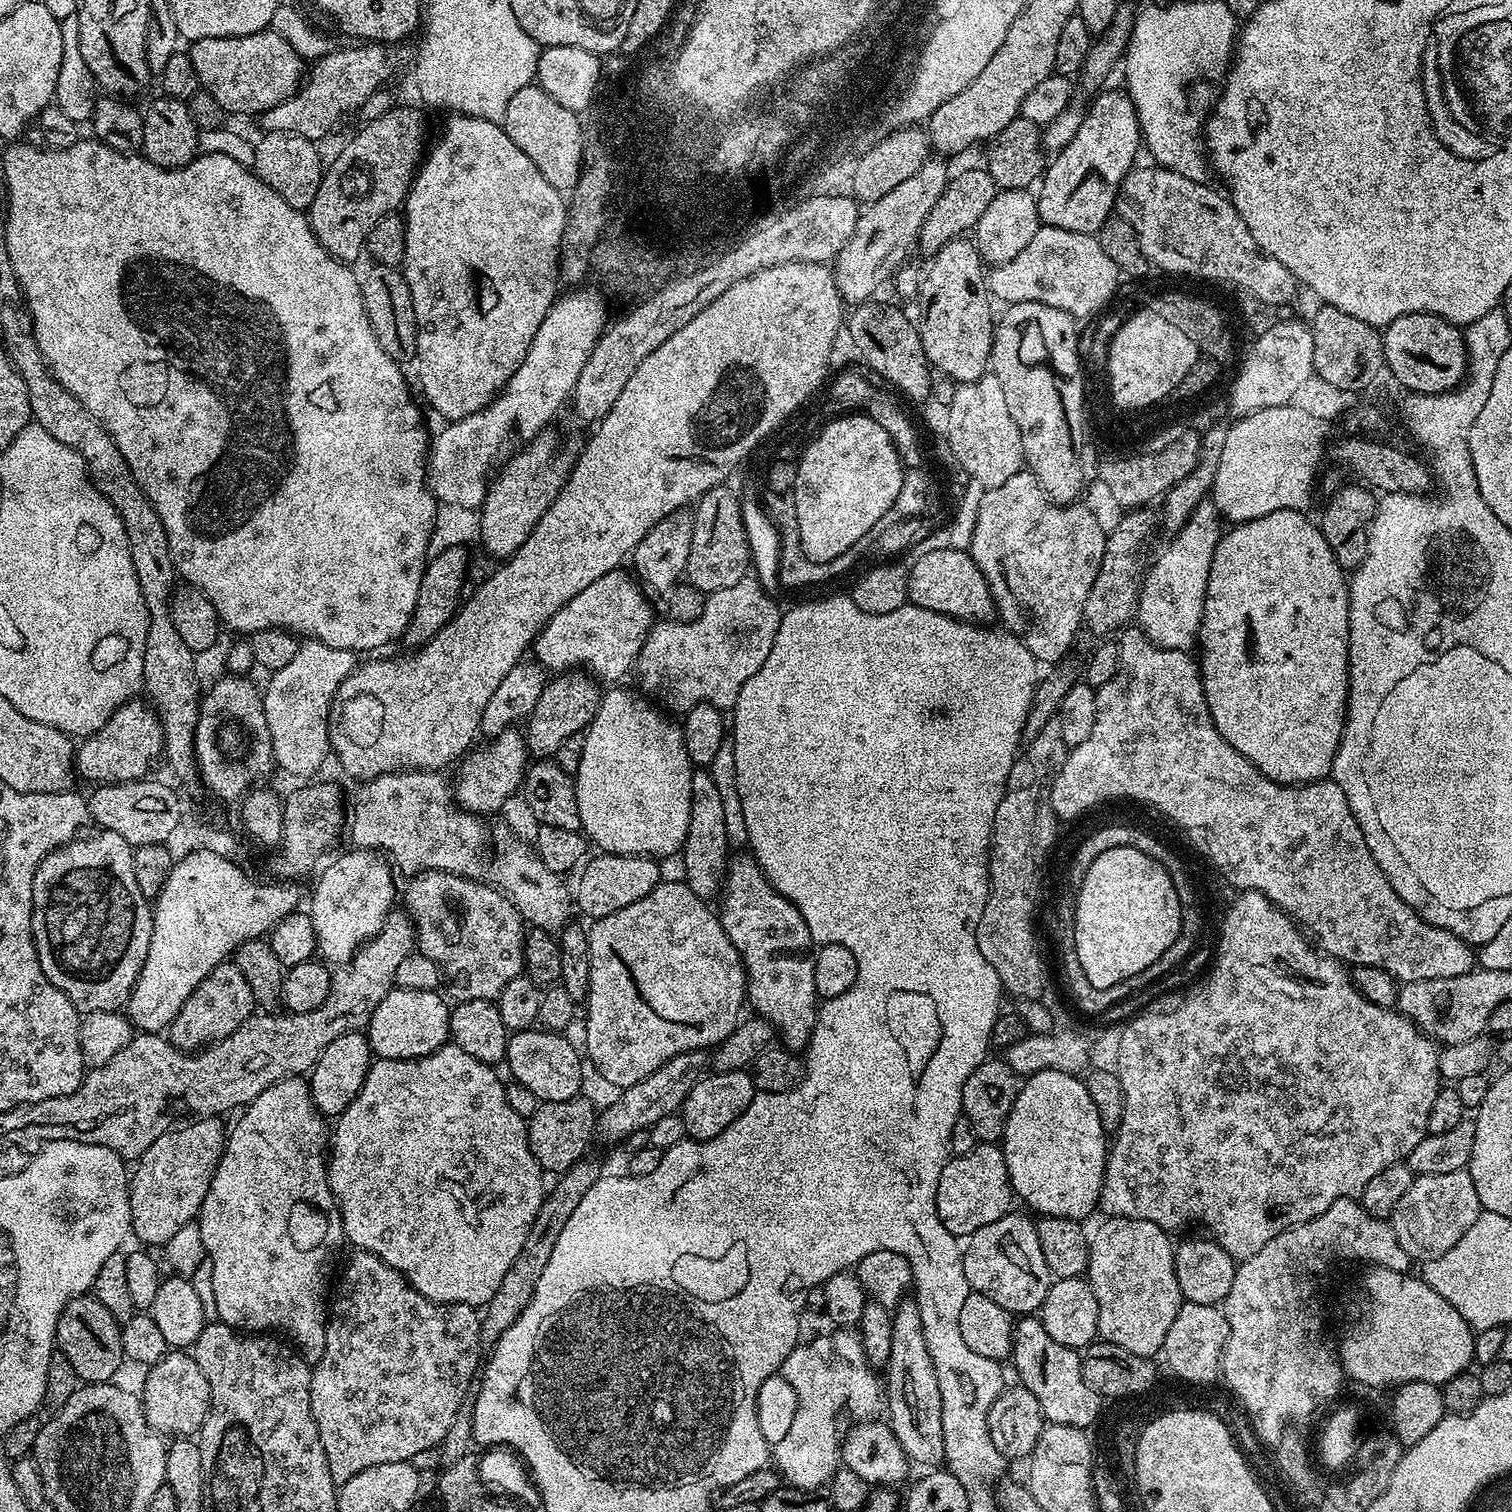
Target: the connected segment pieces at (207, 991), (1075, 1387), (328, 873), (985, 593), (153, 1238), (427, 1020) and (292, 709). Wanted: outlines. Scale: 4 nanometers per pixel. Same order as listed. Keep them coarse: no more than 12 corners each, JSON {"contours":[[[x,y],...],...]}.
{"contours":[[[236,963],[214,966],[166,1029],[183,1052],[234,1034],[256,1008]],[[1035,1315],[1015,1321],[1011,1362],[1047,1423],[1088,1430],[1096,1396],[1080,1352]],[[344,852],[312,890],[316,951],[347,964],[398,888],[381,853]],[[939,546],[908,568],[911,603],[984,622],[992,591],[971,555]],[[226,1124],[163,1132],[129,1177],[133,1237],[163,1246],[193,1223]],[[393,987],[366,1029],[382,1060],[449,1043],[439,991]],[[308,638],[263,689],[275,767],[312,778],[355,652]]]}

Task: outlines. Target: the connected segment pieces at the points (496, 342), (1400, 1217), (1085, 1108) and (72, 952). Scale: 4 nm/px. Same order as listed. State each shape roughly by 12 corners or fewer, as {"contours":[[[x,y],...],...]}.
{"contours":[[[452,114],[404,198],[420,388],[480,412],[558,298],[569,209]],[[1467,1170],[1416,1176],[1390,1223],[1409,1261],[1442,1258],[1481,1211]],[[1087,1083],[1019,1085],[1002,1147],[1013,1193],[1087,1221],[1109,1150]],[[103,830],[34,874],[38,962],[81,1014],[146,962],[133,845]]]}

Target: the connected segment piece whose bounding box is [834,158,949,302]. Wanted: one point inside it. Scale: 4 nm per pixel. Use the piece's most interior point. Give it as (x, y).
(888, 228)

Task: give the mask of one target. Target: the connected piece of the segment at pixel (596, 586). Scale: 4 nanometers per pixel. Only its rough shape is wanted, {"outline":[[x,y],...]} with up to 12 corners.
{"outline":[[631,571],[602,574],[536,636],[535,663],[620,682],[652,632]]}

